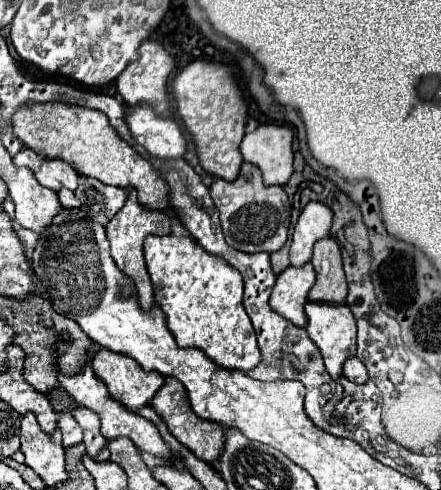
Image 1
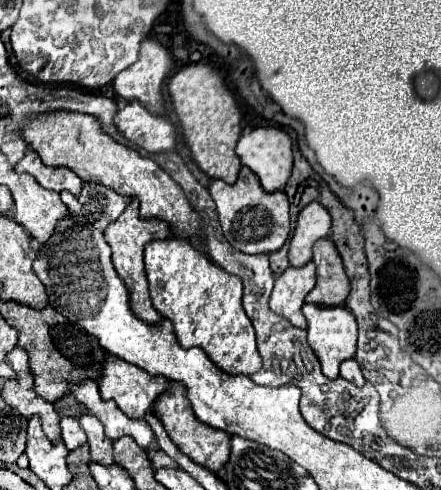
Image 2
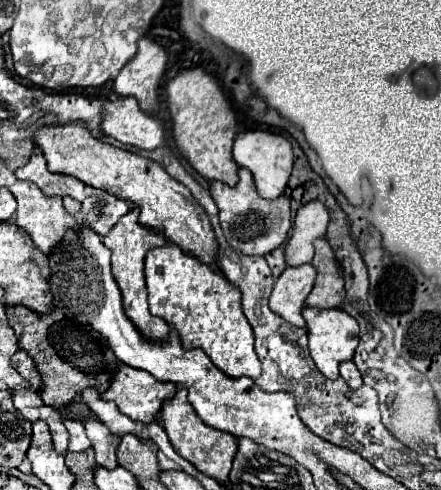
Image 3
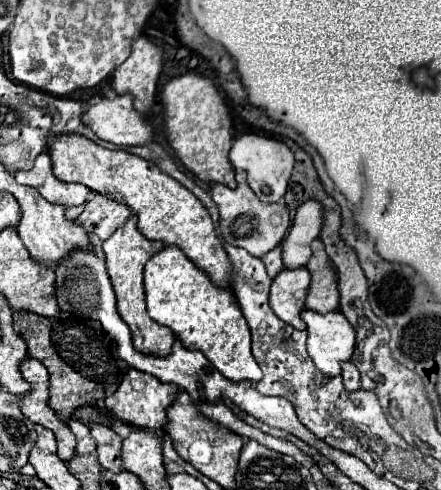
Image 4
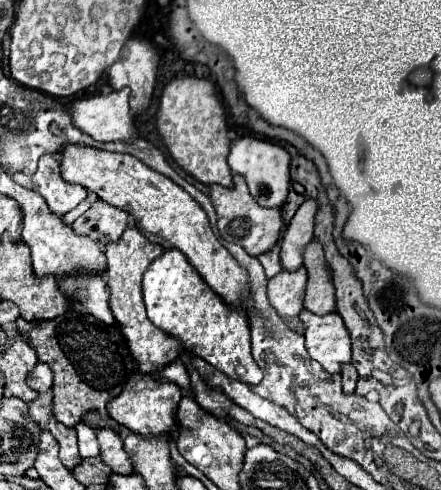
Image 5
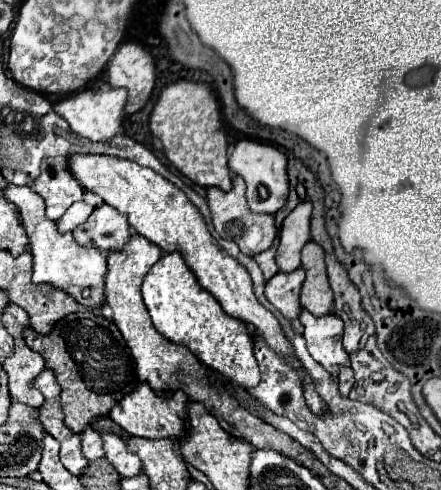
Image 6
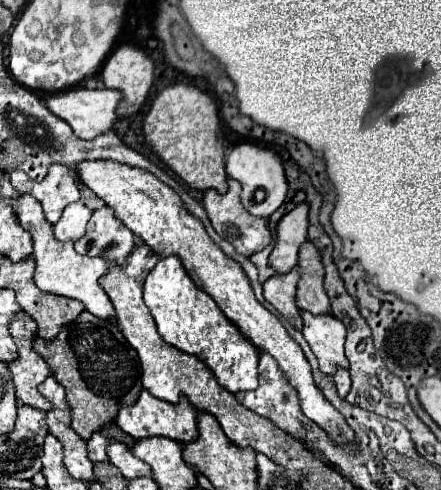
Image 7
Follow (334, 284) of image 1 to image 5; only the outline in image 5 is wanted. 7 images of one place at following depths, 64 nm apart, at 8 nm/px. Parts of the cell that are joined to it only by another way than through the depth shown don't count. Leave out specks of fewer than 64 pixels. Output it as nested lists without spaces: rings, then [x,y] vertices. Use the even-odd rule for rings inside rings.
[[[312,240],[304,250],[304,268],[308,270],[308,286],[306,286],[306,298],[304,308],[314,314],[328,314],[336,308],[336,296],[334,296],[334,284],[332,274],[328,270],[322,244],[318,240]]]

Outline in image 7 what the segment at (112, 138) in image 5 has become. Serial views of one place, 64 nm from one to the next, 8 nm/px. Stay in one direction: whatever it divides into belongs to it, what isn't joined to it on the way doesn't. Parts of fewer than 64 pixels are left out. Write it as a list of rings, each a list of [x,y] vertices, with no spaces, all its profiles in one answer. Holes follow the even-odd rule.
[[[74,88],[74,90],[66,90],[60,94],[52,94],[46,98],[46,106],[60,116],[62,120],[66,120],[70,124],[70,128],[74,130],[74,134],[78,138],[84,140],[94,140],[96,136],[108,132],[114,128],[118,114],[116,108],[122,100],[122,94],[118,90],[88,90],[88,88]]]

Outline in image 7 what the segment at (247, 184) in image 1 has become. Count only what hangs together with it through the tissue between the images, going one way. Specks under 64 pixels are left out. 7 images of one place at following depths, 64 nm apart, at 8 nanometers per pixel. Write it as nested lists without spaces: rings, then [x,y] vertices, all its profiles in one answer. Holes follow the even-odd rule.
[[[228,180],[228,192],[226,194],[218,194],[216,190],[206,190],[204,194],[204,208],[208,212],[208,218],[214,226],[214,230],[226,238],[240,254],[244,256],[252,256],[260,250],[264,250],[270,242],[272,242],[272,232],[270,232],[270,226],[268,226],[268,220],[264,218],[258,218],[258,216],[252,216],[244,210],[242,206],[242,200],[240,200],[240,192],[242,192],[242,184],[238,184],[236,180]]]

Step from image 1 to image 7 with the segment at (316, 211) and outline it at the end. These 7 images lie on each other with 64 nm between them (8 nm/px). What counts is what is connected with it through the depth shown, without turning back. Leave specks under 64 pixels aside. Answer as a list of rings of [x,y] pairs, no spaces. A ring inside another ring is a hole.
[[[302,202],[276,226],[276,246],[270,254],[270,266],[278,274],[286,274],[298,264],[298,250],[308,240],[308,210],[308,204]]]

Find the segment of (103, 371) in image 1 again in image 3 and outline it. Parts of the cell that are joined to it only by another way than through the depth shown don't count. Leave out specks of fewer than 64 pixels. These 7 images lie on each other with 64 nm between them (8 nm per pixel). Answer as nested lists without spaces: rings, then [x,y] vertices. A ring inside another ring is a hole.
[[[120,364],[102,398],[116,402],[118,410],[128,418],[148,424],[158,416],[162,402],[174,396],[174,392],[176,384],[160,382],[144,370]]]

